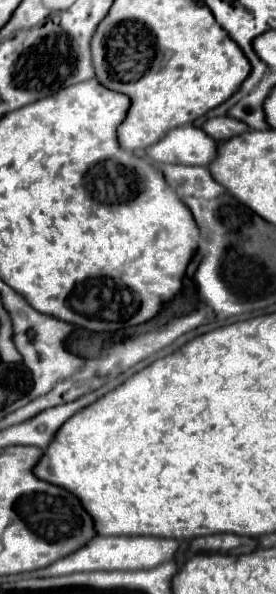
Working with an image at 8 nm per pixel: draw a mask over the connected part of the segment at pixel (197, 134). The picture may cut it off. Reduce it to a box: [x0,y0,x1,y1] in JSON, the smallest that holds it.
[146,124,216,166]

